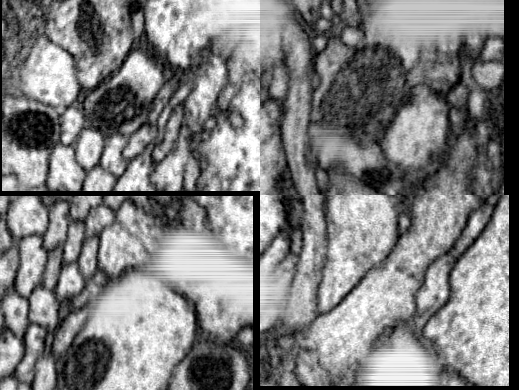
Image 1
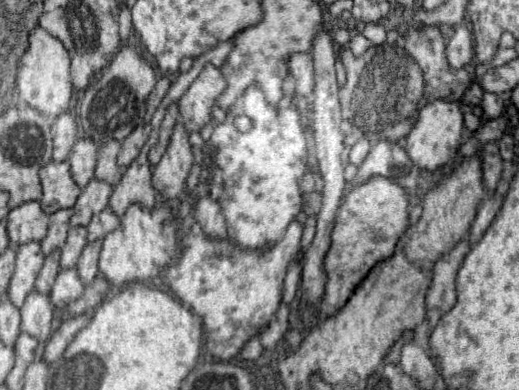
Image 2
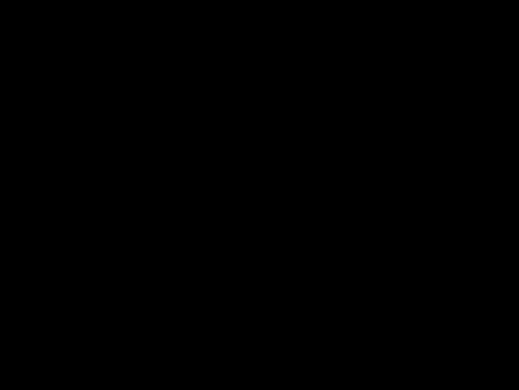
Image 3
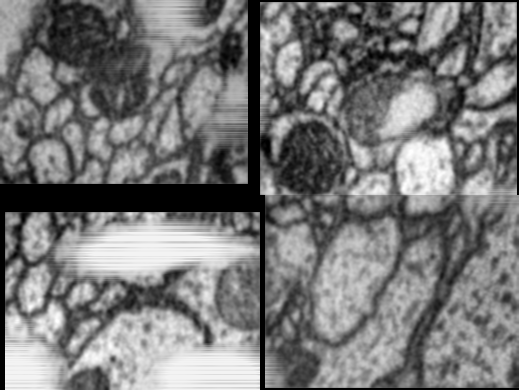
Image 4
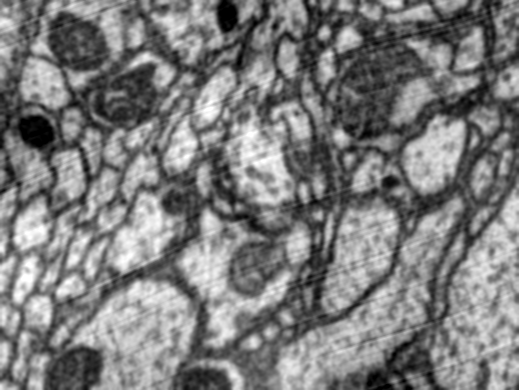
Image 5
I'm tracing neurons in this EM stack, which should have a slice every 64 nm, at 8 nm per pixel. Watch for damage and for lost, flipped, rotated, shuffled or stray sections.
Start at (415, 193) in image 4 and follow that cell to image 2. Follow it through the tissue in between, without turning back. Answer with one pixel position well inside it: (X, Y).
(433, 143)

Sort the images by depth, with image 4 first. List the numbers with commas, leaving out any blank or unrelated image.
4, 5, 2, 1

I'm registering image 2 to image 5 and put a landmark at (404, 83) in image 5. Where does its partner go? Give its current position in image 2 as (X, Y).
(404, 85)

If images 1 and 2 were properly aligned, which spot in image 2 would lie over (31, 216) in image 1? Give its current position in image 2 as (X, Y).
(29, 225)

